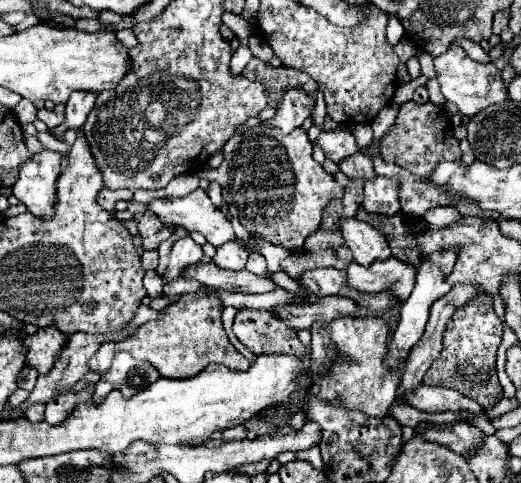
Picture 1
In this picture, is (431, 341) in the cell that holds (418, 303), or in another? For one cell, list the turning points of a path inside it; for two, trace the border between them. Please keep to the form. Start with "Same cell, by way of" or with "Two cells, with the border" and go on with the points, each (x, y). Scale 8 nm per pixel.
Two cells, with the border (404, 362), (408, 359), (408, 354), (410, 354), (412, 348), (424, 335), (432, 304), (450, 292), (453, 287)

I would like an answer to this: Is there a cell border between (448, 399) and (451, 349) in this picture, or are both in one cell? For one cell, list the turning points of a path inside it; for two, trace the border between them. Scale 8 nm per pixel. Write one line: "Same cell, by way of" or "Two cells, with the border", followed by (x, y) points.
Two cells, with the border (423, 383), (426, 386), (451, 388), (461, 392), (464, 396), (475, 400), (483, 408), (483, 411)

